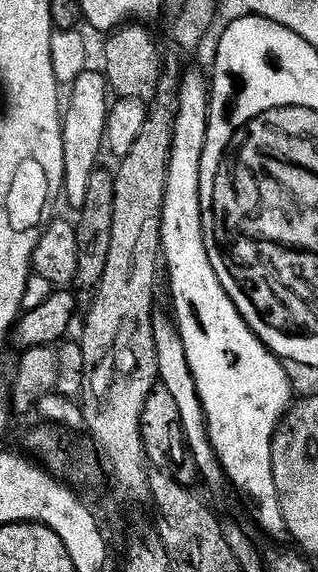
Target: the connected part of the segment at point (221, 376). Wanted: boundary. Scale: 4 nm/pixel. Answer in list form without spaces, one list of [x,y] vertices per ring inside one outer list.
[[[184,71],[179,78],[179,105],[177,106],[177,114],[175,115],[175,121],[173,122],[173,142],[171,143],[171,157],[169,158],[169,170],[167,171],[167,177],[165,178],[165,198],[163,199],[163,209],[161,210],[161,260],[165,265],[165,272],[167,268],[167,284],[171,287],[171,304],[175,307],[175,312],[173,311],[173,319],[175,326],[179,328],[179,333],[181,334],[181,342],[185,346],[185,358],[189,358],[189,370],[193,370],[193,382],[197,382],[197,394],[201,398],[201,406],[205,410],[205,418],[207,419],[207,429],[209,430],[209,442],[213,442],[213,450],[217,454],[217,458],[221,462],[223,467],[223,474],[226,480],[226,483],[229,485],[232,484],[233,487],[239,491],[239,496],[243,499],[243,508],[248,512],[249,515],[255,519],[255,524],[264,532],[267,536],[272,536],[275,540],[284,540],[288,539],[287,527],[285,526],[285,518],[281,518],[281,502],[277,502],[277,486],[273,486],[273,470],[271,469],[271,439],[275,433],[275,428],[278,426],[280,420],[283,419],[283,413],[287,411],[289,405],[292,403],[293,395],[291,396],[291,380],[287,377],[287,372],[282,368],[284,365],[281,363],[280,357],[276,356],[274,352],[271,352],[264,344],[259,341],[255,336],[255,332],[246,322],[241,318],[241,314],[237,310],[237,306],[233,306],[233,302],[229,298],[229,294],[225,294],[225,290],[221,286],[221,282],[217,278],[217,274],[213,274],[213,266],[209,262],[209,254],[205,250],[205,238],[203,237],[203,231],[201,230],[201,206],[199,205],[199,159],[201,158],[201,150],[205,146],[205,130],[207,129],[207,98],[209,95],[209,84],[205,79],[204,73],[203,76],[199,72],[187,72]]]

